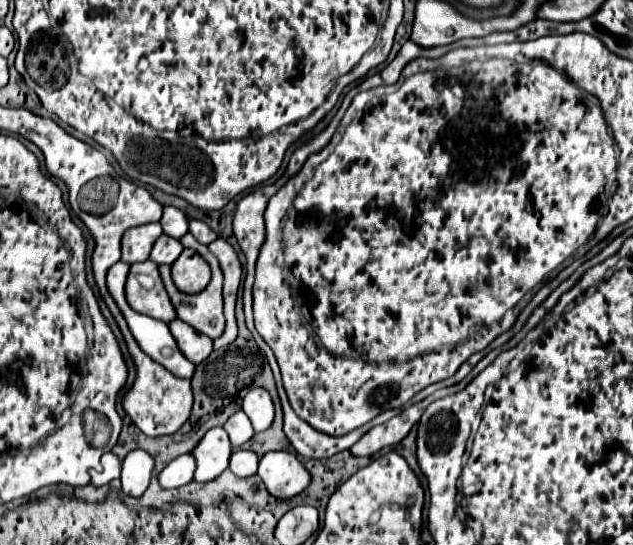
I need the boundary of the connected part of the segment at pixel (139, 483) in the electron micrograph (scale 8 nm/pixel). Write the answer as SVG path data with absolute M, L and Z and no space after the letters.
M135 449L127 453L127 457L123 459L123 469L121 469L123 493L131 497L141 497L149 485L151 469L153 469L153 457L147 451Z

